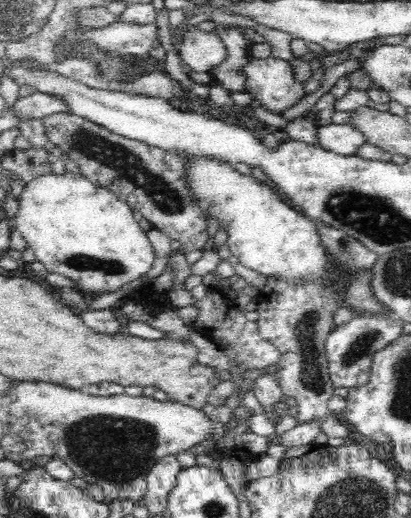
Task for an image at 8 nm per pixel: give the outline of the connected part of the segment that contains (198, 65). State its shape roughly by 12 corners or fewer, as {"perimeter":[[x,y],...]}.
{"perimeter":[[186,31],[178,52],[182,63],[212,79],[229,55],[214,31]]}

